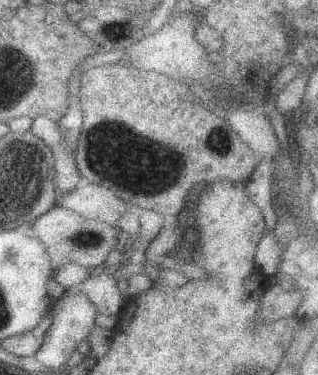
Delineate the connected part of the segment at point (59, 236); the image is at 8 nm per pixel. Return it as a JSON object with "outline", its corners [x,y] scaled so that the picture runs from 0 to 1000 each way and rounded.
{"outline":[[[170,549],[157,563],[123,576],[97,592],[101,629],[129,645],[157,701],[157,741],[142,771],[154,795],[173,803],[189,795],[198,771],[179,760],[170,733],[195,707],[233,701],[267,715],[314,717],[343,672],[358,661],[371,635],[384,632],[381,616],[333,595],[286,589],[189,549]]]}

